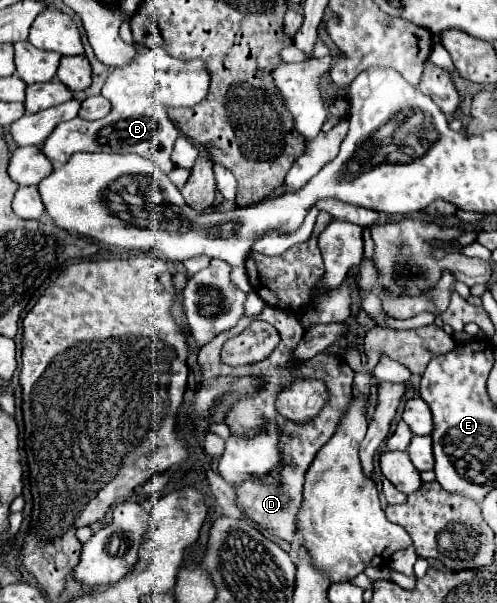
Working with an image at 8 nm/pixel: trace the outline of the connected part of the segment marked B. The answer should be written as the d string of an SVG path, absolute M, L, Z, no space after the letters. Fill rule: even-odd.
M135 44L137 54L129 64L115 68L101 94L111 102L111 112L95 122L73 118L57 124L51 136L43 144L43 154L59 164L65 164L75 152L133 152L149 160L155 160L159 168L169 174L175 164L171 162L173 142L181 134L179 128L169 120L167 110L173 106L193 106L207 96L209 74L201 60L177 60L163 48L145 48Z

